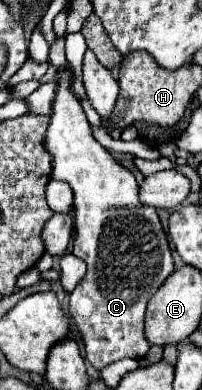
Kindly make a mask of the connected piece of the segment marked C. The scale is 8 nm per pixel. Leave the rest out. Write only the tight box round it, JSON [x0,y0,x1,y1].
[45,67,173,369]

